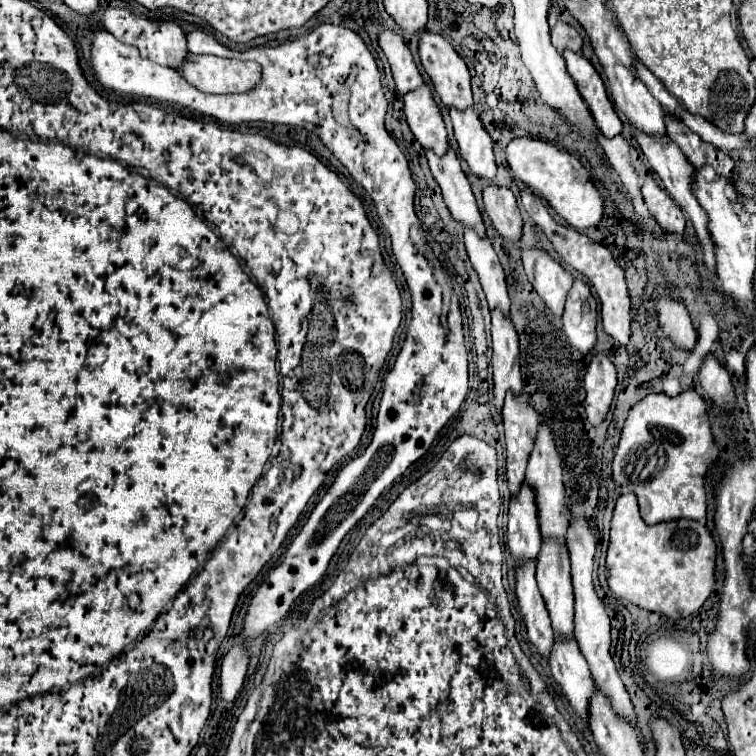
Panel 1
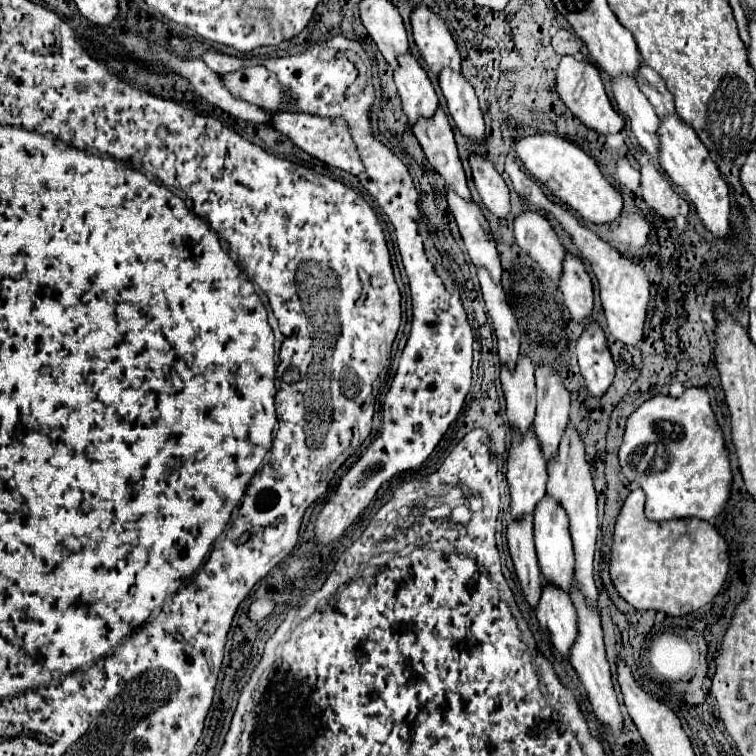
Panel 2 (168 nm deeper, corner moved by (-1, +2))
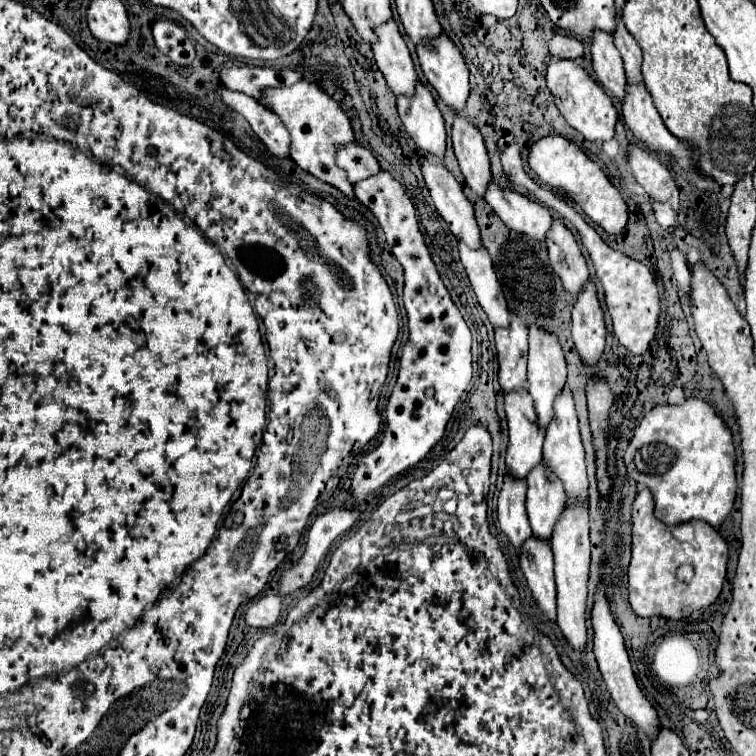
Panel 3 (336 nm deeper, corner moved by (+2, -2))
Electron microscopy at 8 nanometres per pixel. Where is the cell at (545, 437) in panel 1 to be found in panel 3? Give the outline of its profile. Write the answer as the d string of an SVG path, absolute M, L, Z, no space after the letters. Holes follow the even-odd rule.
M536 325L528 327L528 341L530 341L530 349L528 349L528 391L534 397L534 405L536 405L540 425L546 427L546 423L550 423L550 419L552 419L552 403L554 403L556 395L562 391L562 387L566 385L564 351L562 351L558 337L554 333L544 331Z

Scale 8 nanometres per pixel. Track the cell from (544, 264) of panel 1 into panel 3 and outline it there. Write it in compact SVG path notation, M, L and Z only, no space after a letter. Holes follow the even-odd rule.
M492 181L488 183L484 199L512 231L520 231L536 241L544 241L544 235L552 223L552 211L548 207L518 191L500 189L500 185Z

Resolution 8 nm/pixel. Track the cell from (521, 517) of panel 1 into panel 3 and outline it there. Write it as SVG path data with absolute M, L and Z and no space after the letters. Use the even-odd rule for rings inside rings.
M526 389L504 391L504 407L510 429L506 465L518 479L526 479L528 471L542 459L544 427L540 427L532 397Z

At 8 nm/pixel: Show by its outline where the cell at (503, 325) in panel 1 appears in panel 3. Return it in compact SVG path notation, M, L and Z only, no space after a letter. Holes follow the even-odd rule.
M458 241L458 251L480 307L486 311L494 327L508 327L506 299L500 291L500 283L496 279L488 251L484 247L470 249L462 241Z

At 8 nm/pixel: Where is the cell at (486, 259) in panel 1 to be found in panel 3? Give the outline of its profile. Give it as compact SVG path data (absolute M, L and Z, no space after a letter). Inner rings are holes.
M428 159L420 161L424 183L430 191L432 203L440 217L448 223L450 231L464 239L468 247L480 247L480 229L476 225L474 207L462 193L460 183L454 179L454 175L440 163L432 163Z

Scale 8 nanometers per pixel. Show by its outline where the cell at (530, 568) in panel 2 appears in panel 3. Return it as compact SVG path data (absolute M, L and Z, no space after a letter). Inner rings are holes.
M504 471L504 483L498 493L498 521L500 529L508 535L518 553L522 543L532 535L532 529L528 527L524 499L526 499L524 479L514 479L508 471Z

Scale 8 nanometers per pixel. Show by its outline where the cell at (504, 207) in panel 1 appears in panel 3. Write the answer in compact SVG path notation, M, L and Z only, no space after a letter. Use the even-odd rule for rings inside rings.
M456 115L452 123L452 145L460 169L466 177L466 185L482 197L486 191L486 183L490 183L492 179L492 173L480 129L470 119Z

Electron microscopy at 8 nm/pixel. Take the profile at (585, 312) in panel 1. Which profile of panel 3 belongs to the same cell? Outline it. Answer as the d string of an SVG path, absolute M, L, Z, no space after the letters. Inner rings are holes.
M562 219L552 221L546 235L546 247L552 269L564 283L566 291L576 295L576 291L580 291L578 287L588 279L588 267L572 231L562 223Z

